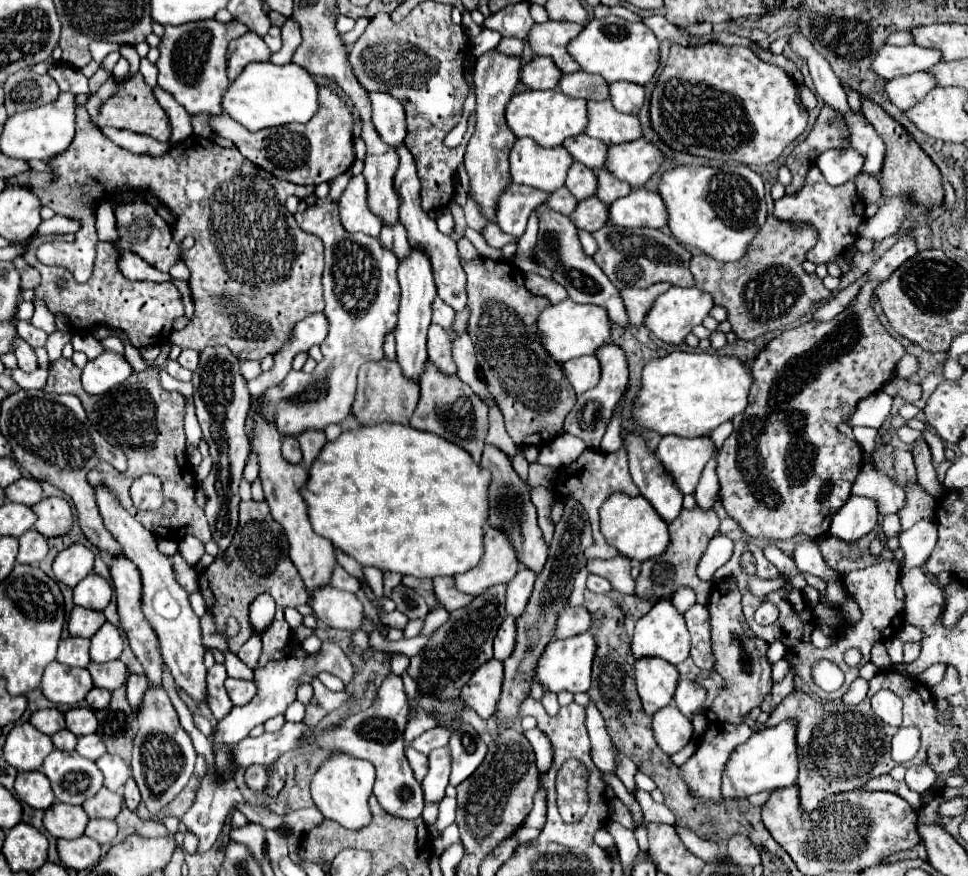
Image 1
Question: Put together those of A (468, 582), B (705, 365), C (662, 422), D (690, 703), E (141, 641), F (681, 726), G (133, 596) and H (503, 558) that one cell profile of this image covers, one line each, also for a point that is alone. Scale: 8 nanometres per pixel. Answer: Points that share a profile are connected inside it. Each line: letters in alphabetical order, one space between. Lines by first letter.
A H
B C
D
E G
F

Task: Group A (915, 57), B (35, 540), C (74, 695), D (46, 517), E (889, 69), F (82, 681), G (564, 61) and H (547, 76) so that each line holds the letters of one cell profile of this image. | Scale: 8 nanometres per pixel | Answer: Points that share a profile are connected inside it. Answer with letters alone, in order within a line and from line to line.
A E
B
C F
D
G
H

